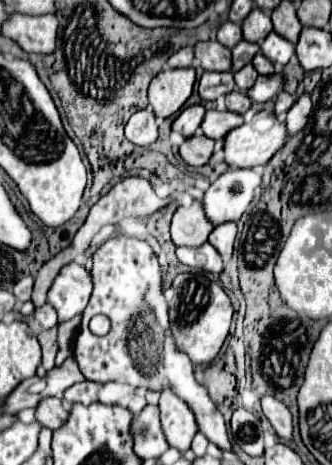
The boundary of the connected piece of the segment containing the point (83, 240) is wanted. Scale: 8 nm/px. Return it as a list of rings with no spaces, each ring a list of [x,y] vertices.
[[[132,176],[132,178],[124,178],[122,182],[118,182],[108,194],[104,194],[104,196],[90,208],[90,214],[88,214],[86,222],[84,222],[82,228],[76,232],[76,236],[74,236],[74,240],[70,242],[70,246],[64,248],[62,252],[58,252],[54,258],[50,258],[50,260],[40,268],[40,272],[38,272],[38,276],[36,276],[36,282],[34,282],[34,292],[32,292],[32,302],[34,302],[34,306],[40,306],[40,304],[46,302],[46,292],[48,292],[50,284],[54,282],[56,274],[60,272],[60,268],[66,266],[68,262],[72,262],[78,254],[82,254],[82,252],[90,246],[92,238],[100,232],[100,228],[104,228],[104,226],[108,226],[108,224],[120,224],[120,222],[122,222],[124,218],[128,218],[128,216],[148,216],[148,214],[154,214],[154,212],[158,212],[158,210],[162,210],[162,206],[164,206],[164,200],[156,196],[156,192],[152,190],[152,186],[150,186],[148,180],[138,178],[138,176]]]

